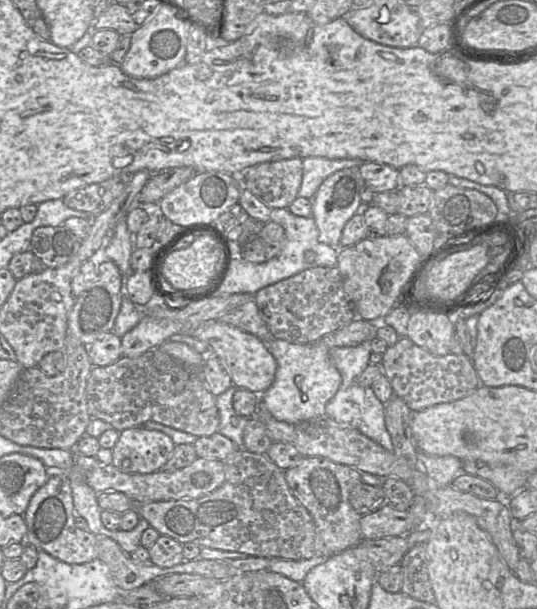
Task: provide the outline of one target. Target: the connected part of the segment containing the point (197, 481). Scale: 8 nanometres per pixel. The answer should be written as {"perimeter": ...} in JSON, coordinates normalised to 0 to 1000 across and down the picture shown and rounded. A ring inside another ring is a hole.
{"perimeter":[[[367,750],[350,765],[322,775],[291,773],[276,778],[242,778],[223,773],[210,762],[190,764],[188,767],[162,775],[160,791],[181,810],[218,806],[231,810],[244,818],[253,829],[270,826],[361,819],[380,814],[406,800],[419,790],[415,757]]]}

